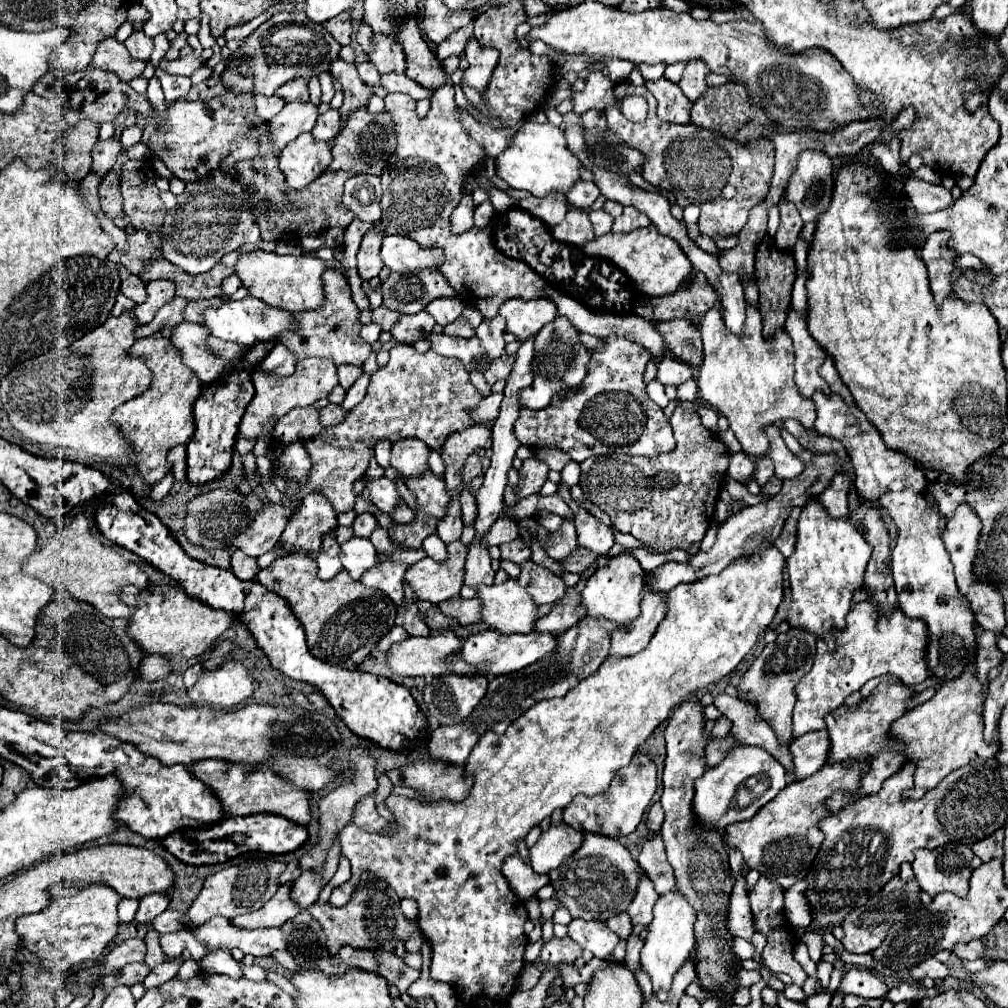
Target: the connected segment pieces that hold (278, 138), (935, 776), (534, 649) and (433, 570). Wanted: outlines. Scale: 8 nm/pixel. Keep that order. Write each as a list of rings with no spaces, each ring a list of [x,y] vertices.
[[[291,101],[269,121],[269,139],[275,147],[275,155],[281,153],[281,149],[289,143],[295,141],[301,133],[311,131],[317,119],[317,105],[313,103],[299,103]]]
[[[973,665],[973,669],[965,669],[961,677],[941,685],[931,701],[917,705],[893,723],[891,733],[897,737],[897,741],[903,741],[907,761],[917,761],[915,787],[907,791],[905,797],[921,799],[951,771],[977,757],[995,757],[999,743],[983,739],[983,689],[985,685],[977,679],[977,669]]]
[[[481,631],[471,635],[461,651],[453,657],[453,659],[465,659],[471,665],[477,665],[485,675],[493,673],[493,675],[503,675],[503,673],[513,673],[519,671],[523,667],[529,667],[533,663],[537,663],[541,657],[553,653],[557,649],[557,635],[553,633],[513,633],[513,635],[503,635],[497,631]]]
[[[459,541],[447,545],[449,559],[445,565],[433,561],[431,557],[425,557],[413,565],[413,569],[405,571],[405,583],[415,591],[415,595],[421,601],[439,603],[451,597],[459,595],[459,589],[463,585],[463,569],[465,569],[465,555],[467,547]]]

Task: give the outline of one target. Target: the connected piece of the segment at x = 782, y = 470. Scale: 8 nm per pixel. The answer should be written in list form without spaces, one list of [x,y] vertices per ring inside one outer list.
[[[767,425],[765,435],[769,439],[769,449],[767,449],[765,455],[775,465],[775,477],[777,479],[793,479],[793,477],[797,477],[797,473],[803,471],[803,461],[799,457],[795,457],[787,449],[785,441],[779,435],[779,429],[775,425]]]

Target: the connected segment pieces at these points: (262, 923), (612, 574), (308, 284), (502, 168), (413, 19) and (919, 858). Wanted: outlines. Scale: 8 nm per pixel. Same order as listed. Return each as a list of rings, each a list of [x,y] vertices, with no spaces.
[[[291,883],[279,887],[279,891],[261,907],[259,911],[235,917],[231,923],[243,929],[257,929],[257,927],[277,927],[285,921],[291,921],[301,911],[299,905],[291,899]]]
[[[619,553],[611,557],[605,567],[599,567],[595,571],[595,575],[587,581],[587,587],[583,589],[583,607],[587,609],[587,617],[607,617],[611,621],[617,621],[619,625],[627,625],[639,615],[643,575],[645,571],[631,553]]]
[[[249,251],[239,257],[235,265],[235,275],[241,279],[241,287],[245,287],[251,297],[257,297],[277,309],[299,313],[305,309],[317,309],[323,303],[321,275],[325,269],[325,261],[321,261],[315,255],[293,257],[265,251]]]
[[[525,121],[515,135],[511,137],[509,147],[497,155],[495,159],[499,177],[513,189],[529,191],[533,197],[545,197],[551,193],[551,189],[557,189],[561,193],[569,191],[575,181],[579,181],[579,159],[567,149],[565,135],[559,127],[545,123],[539,125],[535,121]]]
[[[411,13],[401,23],[401,31],[397,33],[397,41],[401,43],[407,57],[407,75],[429,89],[439,89],[445,83],[445,73],[441,63],[431,53],[429,45],[423,41],[417,27],[417,13]]]
[[[945,843],[937,849],[921,849],[915,853],[913,873],[921,891],[931,897],[939,893],[955,893],[965,897],[969,891],[973,851],[963,843]]]

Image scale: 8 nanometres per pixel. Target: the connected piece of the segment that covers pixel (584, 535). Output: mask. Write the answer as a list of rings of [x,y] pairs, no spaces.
[[[562,487],[557,494],[564,499],[573,511],[573,523],[575,523],[575,529],[577,529],[579,545],[597,553],[597,555],[609,553],[609,549],[613,547],[611,529],[607,525],[603,525],[599,519],[595,519],[593,515],[589,515],[583,507],[579,507],[571,498],[567,488]]]

